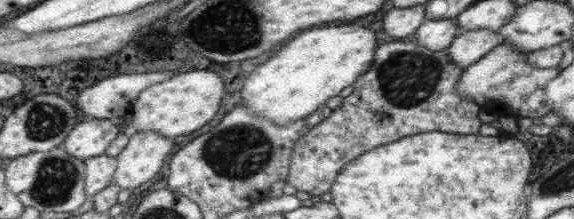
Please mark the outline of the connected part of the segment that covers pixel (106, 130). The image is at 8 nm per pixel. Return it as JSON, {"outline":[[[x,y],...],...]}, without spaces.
{"outline":[[[85,117],[65,139],[62,146],[73,157],[84,162],[86,159],[105,155],[112,144],[111,140],[115,141],[117,134],[119,130],[109,122],[109,119],[97,120]]]}

